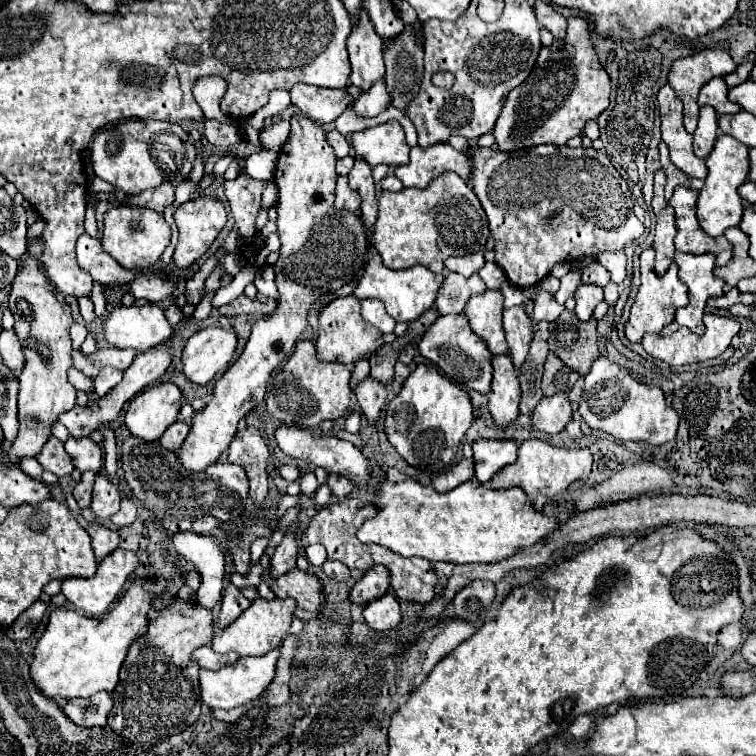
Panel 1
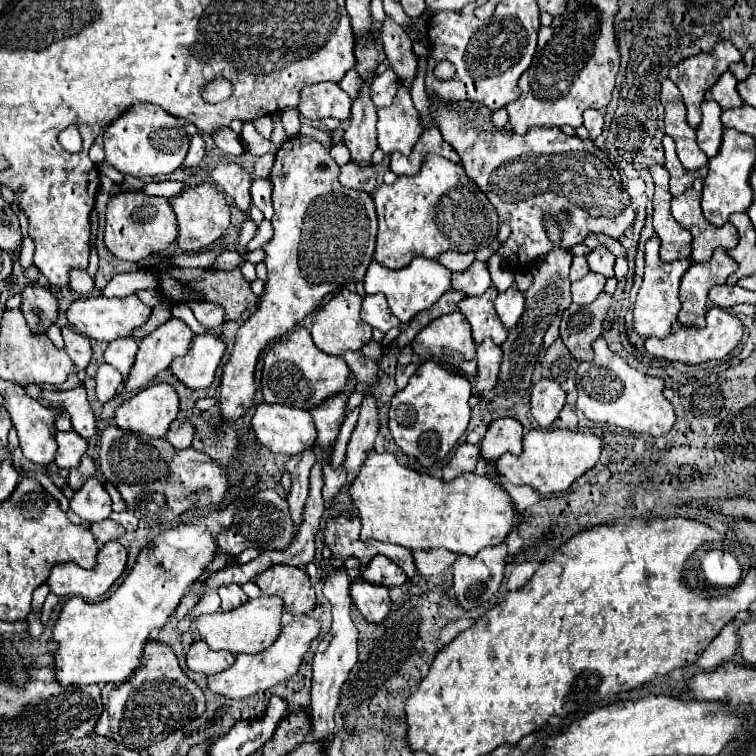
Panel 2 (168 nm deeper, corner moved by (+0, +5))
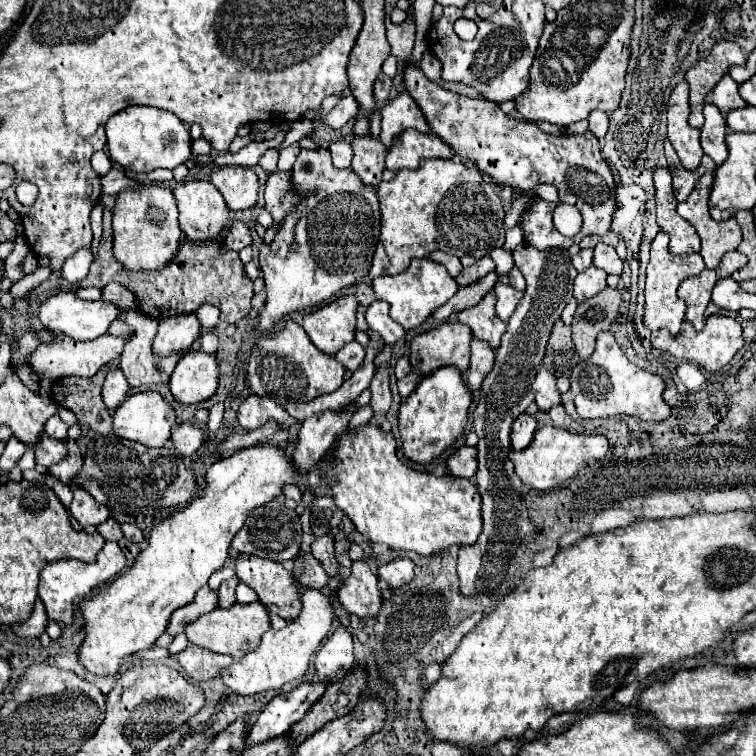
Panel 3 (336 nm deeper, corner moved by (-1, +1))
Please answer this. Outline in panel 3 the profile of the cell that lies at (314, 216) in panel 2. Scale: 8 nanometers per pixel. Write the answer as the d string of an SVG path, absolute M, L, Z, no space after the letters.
M326 146L300 150L292 166L292 182L300 192L308 192L308 196L300 200L300 208L292 216L284 218L276 240L260 248L266 302L258 314L258 332L274 332L284 316L314 308L330 300L338 290L362 280L370 272L374 248L380 238L376 190L362 184L350 168L334 168Z

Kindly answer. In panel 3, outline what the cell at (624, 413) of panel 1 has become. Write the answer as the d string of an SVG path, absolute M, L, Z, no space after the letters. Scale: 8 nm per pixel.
M610 332L598 334L594 354L574 366L570 384L580 418L608 418L626 414L644 422L662 422L670 416L670 406L662 398L662 392L666 388L664 380L628 362Z

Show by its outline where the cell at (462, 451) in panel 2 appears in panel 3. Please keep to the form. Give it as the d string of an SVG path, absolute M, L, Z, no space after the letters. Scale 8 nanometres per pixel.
M474 446L458 448L446 462L446 474L452 478L472 478L476 474L478 460Z

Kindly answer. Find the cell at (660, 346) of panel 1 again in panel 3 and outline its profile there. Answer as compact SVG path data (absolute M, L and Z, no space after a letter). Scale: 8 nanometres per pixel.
M710 316L702 332L696 332L690 322L682 322L682 328L674 338L666 330L660 330L652 340L652 348L670 352L678 360L698 364L708 372L716 372L722 366L726 366L732 360L732 356L742 348L742 344L744 344L742 326L734 318L728 318L728 316Z

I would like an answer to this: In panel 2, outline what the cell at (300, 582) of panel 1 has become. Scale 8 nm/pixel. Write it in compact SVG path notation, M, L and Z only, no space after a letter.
M273 564L265 572L255 576L255 584L267 596L279 596L283 600L285 612L293 616L309 614L315 608L315 588L305 570Z

